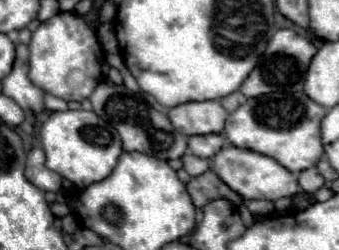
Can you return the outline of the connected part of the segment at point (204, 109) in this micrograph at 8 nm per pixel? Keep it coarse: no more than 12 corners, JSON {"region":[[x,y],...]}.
{"region":[[215,100],[167,112],[187,136],[221,134],[229,112]]}

